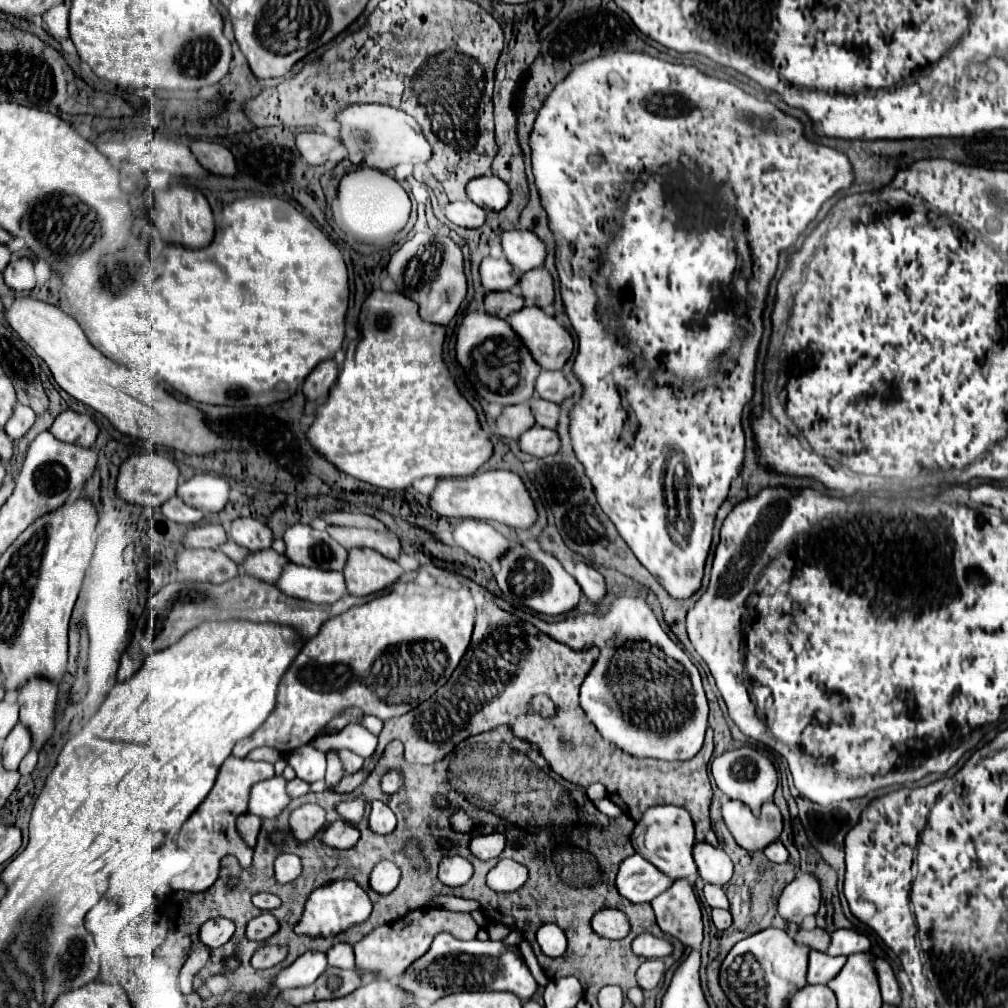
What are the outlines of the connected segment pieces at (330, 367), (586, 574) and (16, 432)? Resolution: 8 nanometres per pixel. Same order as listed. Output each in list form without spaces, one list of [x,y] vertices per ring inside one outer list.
[[[326,360],[314,368],[314,372],[304,382],[304,396],[308,400],[320,400],[326,398],[330,388],[334,386],[338,378],[338,368],[334,360]]]
[[[578,562],[574,568],[574,578],[582,586],[582,592],[590,602],[600,604],[604,600],[604,596],[606,596],[604,576],[598,570],[594,570],[590,564]]]
[[[18,404],[16,408],[14,408],[14,414],[12,414],[12,418],[8,420],[8,424],[6,424],[6,434],[12,438],[12,440],[18,440],[18,438],[22,438],[28,430],[30,430],[30,426],[34,424],[34,420],[36,420],[36,414],[28,408],[28,406],[24,406],[24,404]]]

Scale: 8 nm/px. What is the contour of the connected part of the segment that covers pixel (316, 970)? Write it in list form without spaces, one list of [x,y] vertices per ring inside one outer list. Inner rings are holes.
[[[306,952],[298,956],[290,968],[282,968],[272,980],[272,986],[278,990],[286,988],[302,988],[310,986],[324,970],[326,970],[326,954],[324,952]]]

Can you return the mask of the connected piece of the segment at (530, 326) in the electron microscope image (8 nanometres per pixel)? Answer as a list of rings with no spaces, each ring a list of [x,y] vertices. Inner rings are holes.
[[[524,306],[512,314],[508,322],[546,370],[562,370],[574,352],[574,340],[570,332],[542,308]]]

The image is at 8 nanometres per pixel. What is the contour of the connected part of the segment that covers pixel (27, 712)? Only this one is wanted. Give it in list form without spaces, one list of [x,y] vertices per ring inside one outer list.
[[[30,680],[18,692],[20,722],[32,732],[34,748],[40,750],[42,744],[54,730],[54,706],[56,706],[58,686],[52,680]]]

